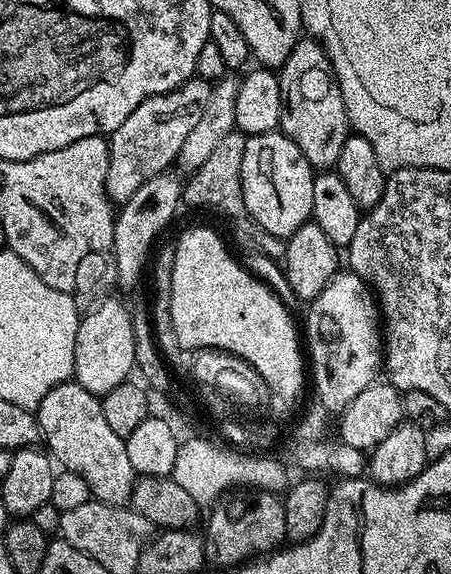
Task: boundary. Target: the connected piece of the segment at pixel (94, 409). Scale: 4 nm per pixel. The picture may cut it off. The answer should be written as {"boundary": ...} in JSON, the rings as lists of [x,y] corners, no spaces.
{"boundary":[[[72,380],[63,382],[40,400],[36,417],[42,433],[41,441],[51,459],[79,474],[95,501],[113,506],[129,503],[136,475],[125,439],[116,435],[105,421],[101,399],[97,395]]]}

